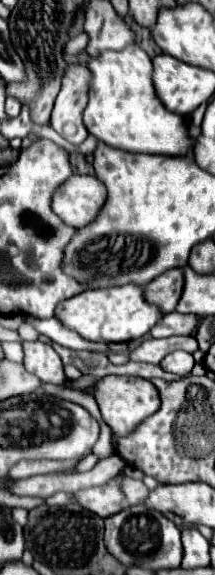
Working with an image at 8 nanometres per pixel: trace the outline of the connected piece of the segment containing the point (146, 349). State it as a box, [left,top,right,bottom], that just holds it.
[130,336,198,364]

